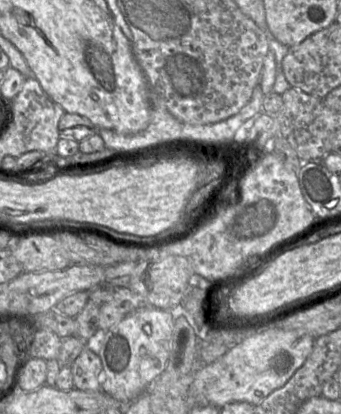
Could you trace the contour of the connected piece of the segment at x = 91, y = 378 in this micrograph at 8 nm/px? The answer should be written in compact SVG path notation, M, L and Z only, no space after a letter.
M85 347L71 365L74 388L82 391L101 390L103 367L99 356Z

